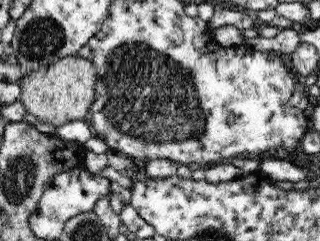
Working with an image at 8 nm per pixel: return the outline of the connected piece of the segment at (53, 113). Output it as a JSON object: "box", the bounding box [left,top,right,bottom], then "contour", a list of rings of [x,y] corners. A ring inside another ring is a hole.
{"box":[21,56,97,127],"contour":[[[68,56],[54,63],[24,75],[21,86],[22,105],[42,123],[56,127],[69,121],[84,120],[89,117],[96,94],[97,69],[90,58]]]}

